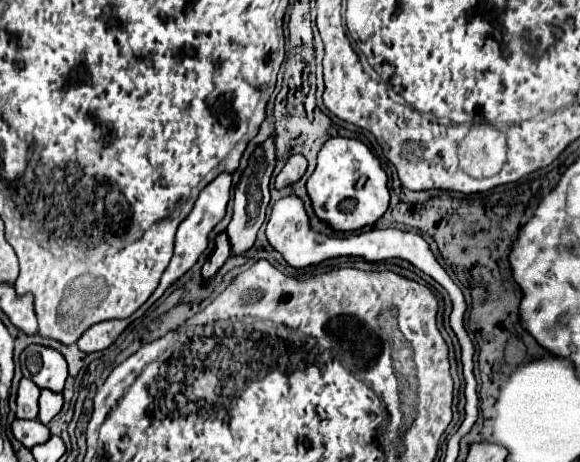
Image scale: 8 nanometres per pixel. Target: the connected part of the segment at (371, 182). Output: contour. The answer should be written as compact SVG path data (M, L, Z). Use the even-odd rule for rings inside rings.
M330 138L318 152L314 174L306 182L314 212L336 230L358 230L374 224L388 210L388 176L378 158L356 138ZM364 180L364 184L358 184Z

